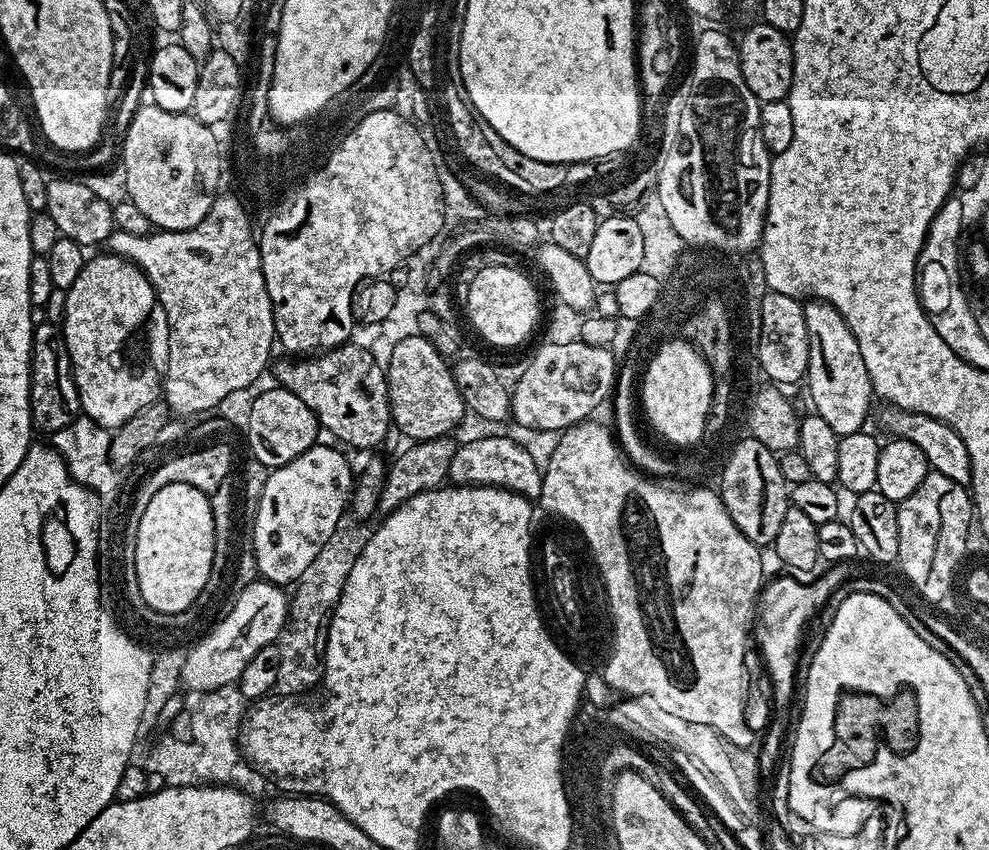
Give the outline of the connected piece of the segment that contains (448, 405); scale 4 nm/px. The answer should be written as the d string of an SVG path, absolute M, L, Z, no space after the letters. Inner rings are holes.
M404 334L386 359L391 423L395 431L409 436L409 441L429 440L455 433L460 419L466 416L464 395L456 384L453 369L444 353L433 346L427 335Z

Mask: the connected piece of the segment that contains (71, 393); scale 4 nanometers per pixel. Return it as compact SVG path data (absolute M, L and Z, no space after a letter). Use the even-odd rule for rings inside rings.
M37 323L32 330L32 369L30 370L30 418L37 433L51 434L70 426L81 415L78 390L72 377L71 358L67 353L61 325Z

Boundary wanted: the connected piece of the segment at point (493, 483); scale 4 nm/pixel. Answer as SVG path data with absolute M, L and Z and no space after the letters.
M476 436L473 440L457 443L454 459L450 461L448 480L456 486L505 488L519 496L539 497L544 474L541 465L516 440L508 436Z

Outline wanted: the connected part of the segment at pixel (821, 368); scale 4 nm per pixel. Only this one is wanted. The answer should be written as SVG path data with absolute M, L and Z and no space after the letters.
M809 299L804 304L806 338L808 339L808 396L812 399L815 415L831 426L836 436L854 434L865 427L868 411L872 408L874 393L872 379L866 370L866 361L854 338L854 330L846 326L846 318L838 314L833 304L824 300Z

